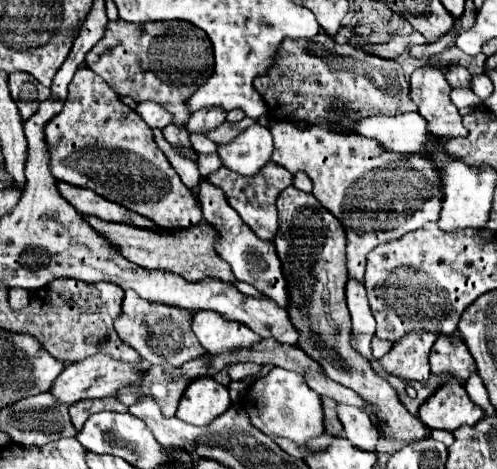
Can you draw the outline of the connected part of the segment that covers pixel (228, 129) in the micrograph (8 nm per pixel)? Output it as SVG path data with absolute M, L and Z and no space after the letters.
M244 118L244 120L236 122L236 124L224 122L222 128L216 128L214 132L208 132L206 136L208 136L212 142L216 142L216 144L230 144L240 132L244 132L244 130L246 130L248 126L252 126L252 124L256 124L256 120L252 120L252 118Z

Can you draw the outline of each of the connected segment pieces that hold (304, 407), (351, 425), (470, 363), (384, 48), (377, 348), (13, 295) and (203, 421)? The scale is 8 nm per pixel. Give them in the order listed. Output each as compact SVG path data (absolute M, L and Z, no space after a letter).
M274 366L268 374L258 376L250 386L252 408L246 408L252 424L266 436L284 436L298 444L324 434L322 426L322 402L320 396L306 386L298 372L290 372Z
M336 404L336 414L344 428L342 436L346 436L350 442L358 444L360 448L366 448L370 452L376 450L380 436L366 412L362 412L360 408L348 406L348 404Z
M440 336L432 350L430 350L430 370L436 376L454 376L456 380L466 380L472 372L476 372L474 368L474 360L464 344L464 340L460 340L458 336L454 336L454 340L450 340L448 336Z
M394 36L390 42L386 44L376 44L376 46L364 46L366 52L382 56L382 58L398 58L404 54L404 50L410 46L410 38L408 36Z
M374 336L371 342L372 355L375 359L381 359L393 347L393 343L388 340L381 340Z
M10 288L8 302L10 308L26 308L26 304L30 304L30 294L24 288Z
M198 378L190 384L180 400L176 418L194 426L206 426L230 408L228 388L214 378Z

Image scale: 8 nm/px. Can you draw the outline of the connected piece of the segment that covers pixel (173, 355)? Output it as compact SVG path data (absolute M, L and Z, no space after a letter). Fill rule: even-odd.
M126 290L124 300L122 300L122 312L114 320L114 328L116 328L118 336L128 346L132 346L140 354L140 358L146 360L148 364L182 366L184 362L206 354L202 344L194 336L190 322L192 322L190 310L162 304L162 302L150 302L150 300L140 298L134 290Z

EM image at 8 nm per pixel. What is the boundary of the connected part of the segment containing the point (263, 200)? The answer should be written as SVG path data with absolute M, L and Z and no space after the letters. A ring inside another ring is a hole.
M266 164L256 176L242 176L226 166L222 166L220 170L212 172L208 178L206 178L210 184L218 186L228 204L240 214L240 218L254 230L254 234L262 240L272 240L274 234L276 234L276 218L278 218L278 212L276 212L276 196L278 192L282 192L282 188L290 186L294 182L294 174L290 174L288 170L284 168L278 168L276 164Z

